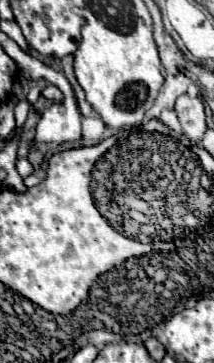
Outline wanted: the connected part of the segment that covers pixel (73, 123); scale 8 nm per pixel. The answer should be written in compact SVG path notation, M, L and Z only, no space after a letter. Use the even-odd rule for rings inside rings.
M65 97L63 103L55 103L45 109L37 131L35 143L51 141L51 143L73 143L81 139L81 113L73 97Z

